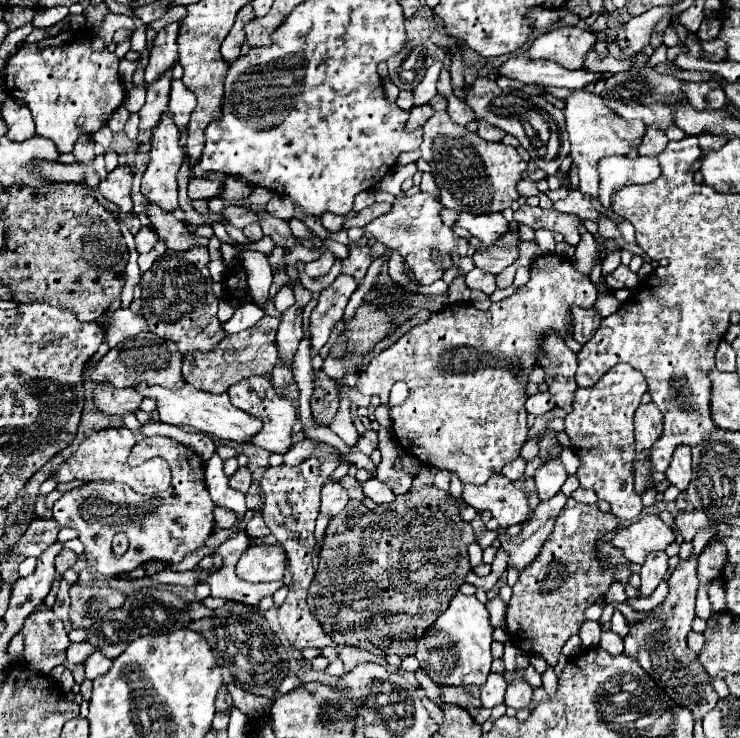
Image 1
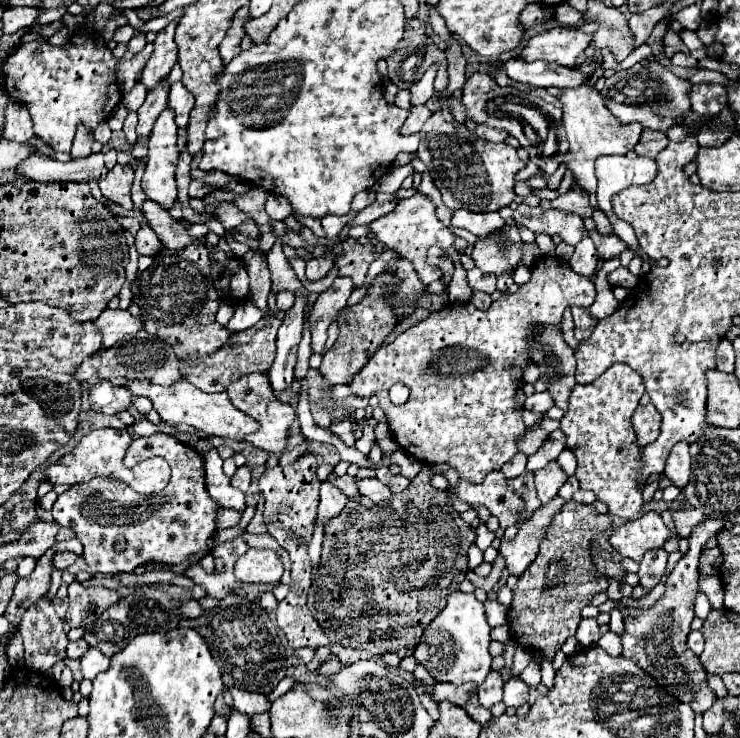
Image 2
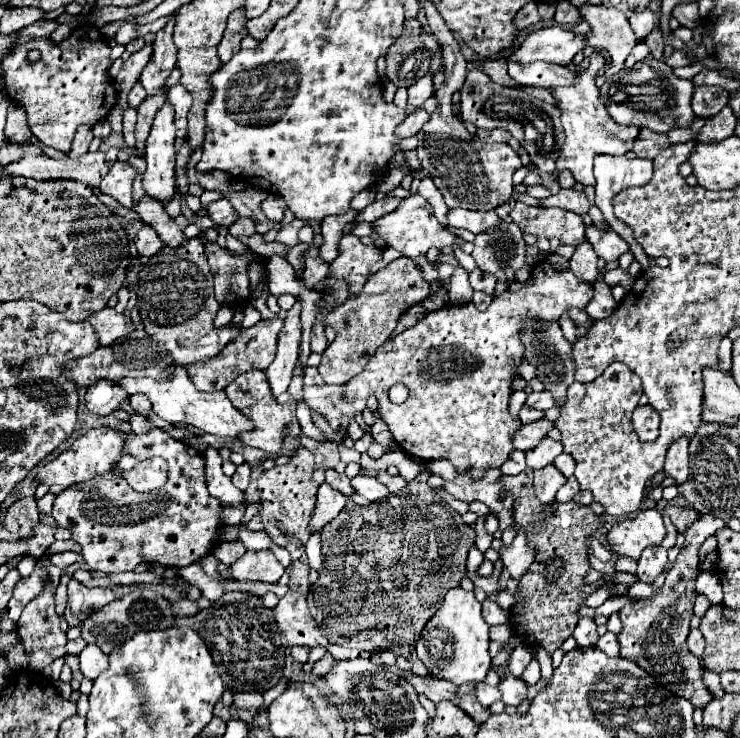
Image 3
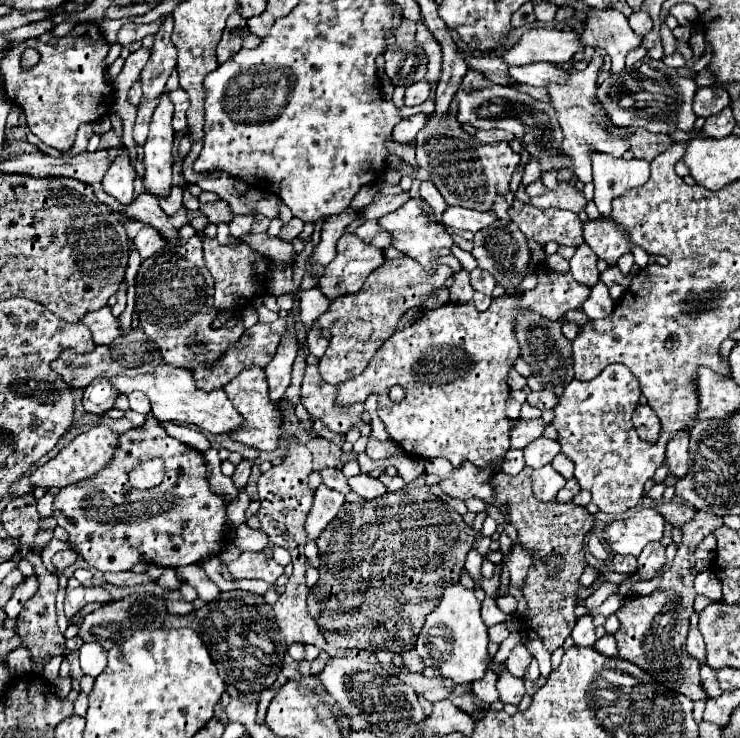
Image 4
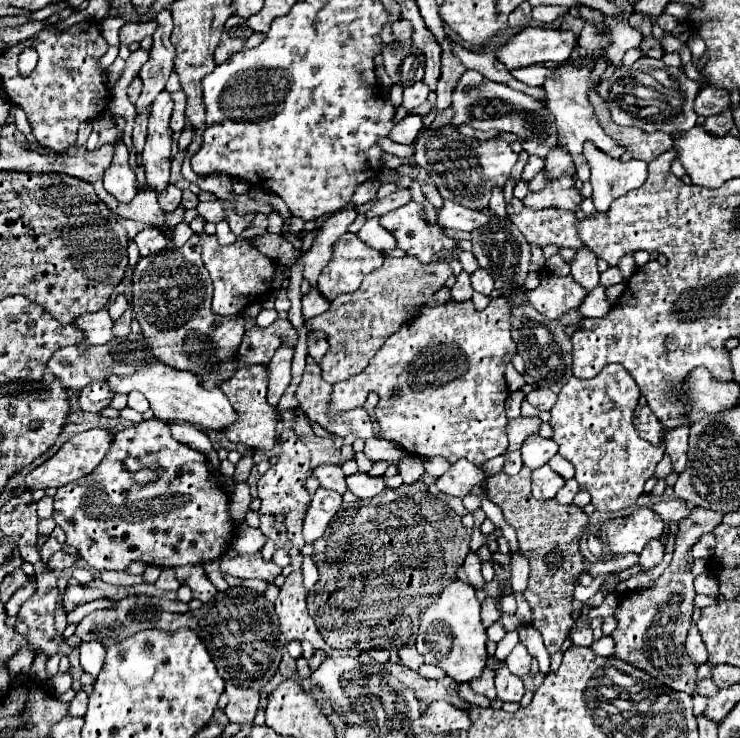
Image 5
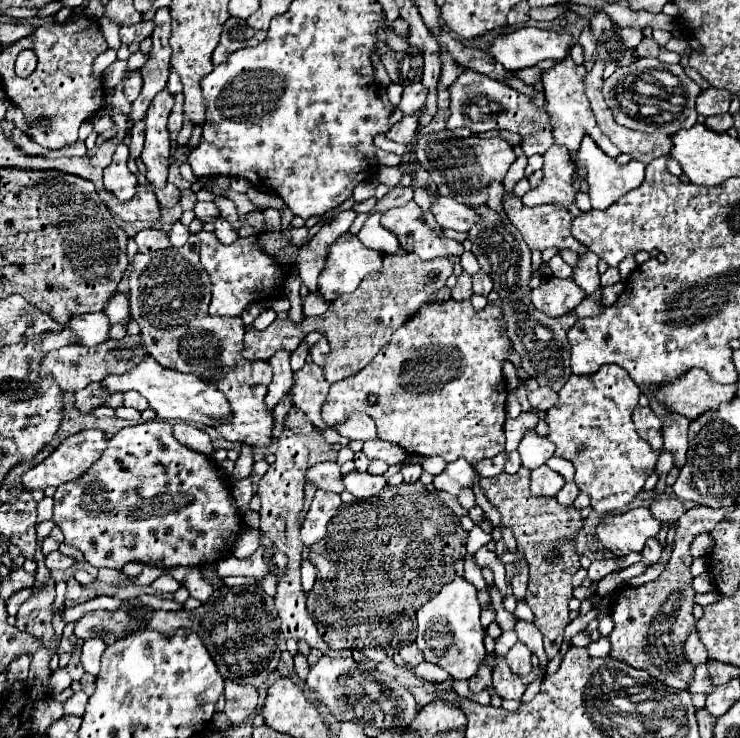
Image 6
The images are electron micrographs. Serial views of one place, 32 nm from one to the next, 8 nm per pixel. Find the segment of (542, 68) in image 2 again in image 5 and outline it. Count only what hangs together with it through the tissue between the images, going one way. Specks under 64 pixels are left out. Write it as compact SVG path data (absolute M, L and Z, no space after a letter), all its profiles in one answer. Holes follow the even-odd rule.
M532 64L528 68L516 68L512 70L512 76L518 78L520 82L528 84L528 86L542 86L544 78L548 78L552 74L550 68L544 68L540 64Z

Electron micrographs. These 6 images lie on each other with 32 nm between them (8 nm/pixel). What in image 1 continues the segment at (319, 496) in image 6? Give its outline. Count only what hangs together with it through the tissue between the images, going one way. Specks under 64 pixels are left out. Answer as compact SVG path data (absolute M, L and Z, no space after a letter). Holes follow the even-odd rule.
M326 482L322 486L322 506L320 506L320 514L326 514L326 516L336 516L344 510L346 502L348 502L348 494L344 488L340 488L338 484L334 482Z

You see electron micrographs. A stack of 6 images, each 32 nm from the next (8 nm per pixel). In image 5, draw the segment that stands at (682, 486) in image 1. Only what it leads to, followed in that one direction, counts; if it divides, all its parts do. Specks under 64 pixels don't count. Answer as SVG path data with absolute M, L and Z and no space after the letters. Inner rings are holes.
M684 418L680 426L676 426L676 428L666 428L666 430L664 430L666 454L670 454L670 458L672 458L672 470L676 470L678 474L686 468L688 426L690 426L690 422Z

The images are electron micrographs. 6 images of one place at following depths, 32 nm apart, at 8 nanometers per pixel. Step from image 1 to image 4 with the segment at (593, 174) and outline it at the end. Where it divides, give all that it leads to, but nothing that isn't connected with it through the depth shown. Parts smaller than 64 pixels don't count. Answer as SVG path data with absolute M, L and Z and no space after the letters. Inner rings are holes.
M595 53L595 62L590 62L589 67L580 71L576 68L570 68L566 72L566 82L564 84L556 84L556 82L548 82L548 96L550 96L550 104L556 110L558 116L558 124L562 128L564 140L562 140L562 152L570 156L570 168L574 172L574 176L580 182L590 182L592 180L592 166L590 166L590 158L588 158L588 150L596 150L596 152L606 152L610 156L622 156L628 146L624 144L622 136L626 132L616 132L616 136L610 136L608 126L612 126L612 122L606 120L606 114L600 112L600 108L594 104L594 96L596 96L596 80L598 70L603 66L604 58L600 53Z

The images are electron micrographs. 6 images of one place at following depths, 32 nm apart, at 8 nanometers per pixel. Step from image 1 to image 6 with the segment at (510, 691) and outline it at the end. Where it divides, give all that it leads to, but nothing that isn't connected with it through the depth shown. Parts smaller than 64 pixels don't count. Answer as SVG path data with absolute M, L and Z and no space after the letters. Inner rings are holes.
M494 656L496 664L492 668L492 684L494 684L494 690L502 696L502 698L514 698L514 700L520 700L522 694L524 694L524 684L520 680L520 676L516 676L506 658L504 656Z

